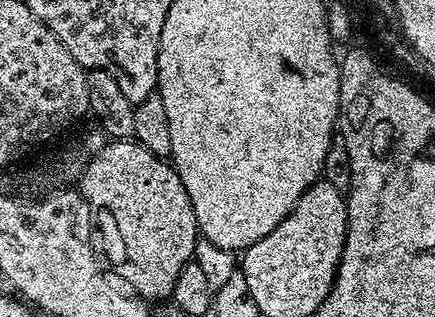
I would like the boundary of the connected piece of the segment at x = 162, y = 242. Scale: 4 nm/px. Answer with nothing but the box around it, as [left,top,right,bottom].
[80,140,200,299]

